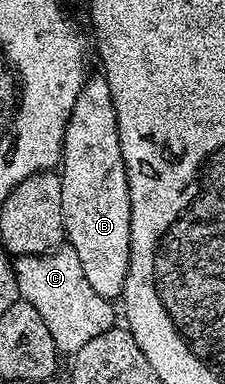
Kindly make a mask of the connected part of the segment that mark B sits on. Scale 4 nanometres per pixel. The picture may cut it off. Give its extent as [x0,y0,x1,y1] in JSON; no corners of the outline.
[59,74,130,301]

